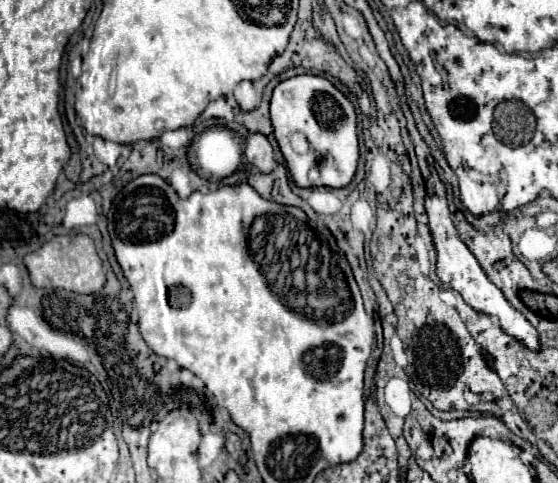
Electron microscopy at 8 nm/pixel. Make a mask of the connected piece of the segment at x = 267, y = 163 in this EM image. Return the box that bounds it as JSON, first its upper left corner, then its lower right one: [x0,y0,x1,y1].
[244,132,276,174]

